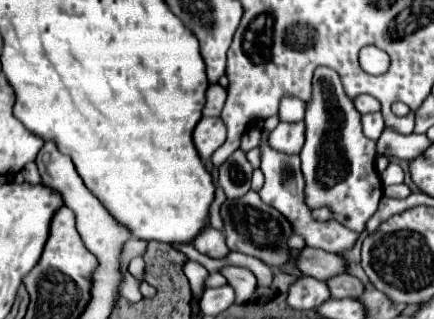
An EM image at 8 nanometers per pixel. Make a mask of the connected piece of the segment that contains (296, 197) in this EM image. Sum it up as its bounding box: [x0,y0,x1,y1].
[260,133,358,253]

